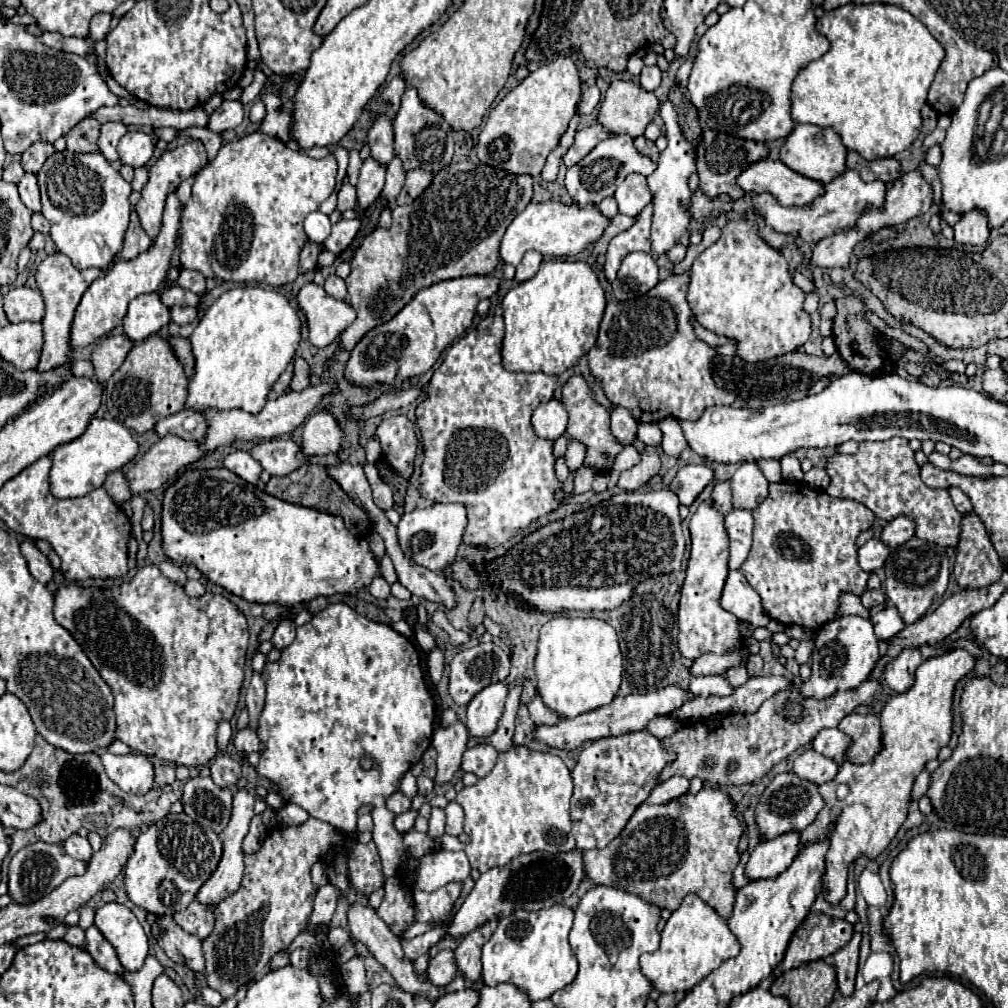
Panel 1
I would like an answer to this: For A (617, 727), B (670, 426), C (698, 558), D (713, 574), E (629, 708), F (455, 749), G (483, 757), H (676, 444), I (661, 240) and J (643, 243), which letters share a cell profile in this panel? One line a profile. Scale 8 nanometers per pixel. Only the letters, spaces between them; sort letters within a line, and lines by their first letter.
A E
B H
C D
F
G
I
J

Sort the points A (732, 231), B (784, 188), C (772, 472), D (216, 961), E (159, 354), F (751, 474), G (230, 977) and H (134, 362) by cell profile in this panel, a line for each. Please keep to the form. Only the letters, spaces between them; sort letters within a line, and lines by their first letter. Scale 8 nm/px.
A
B
C
D G
E H
F

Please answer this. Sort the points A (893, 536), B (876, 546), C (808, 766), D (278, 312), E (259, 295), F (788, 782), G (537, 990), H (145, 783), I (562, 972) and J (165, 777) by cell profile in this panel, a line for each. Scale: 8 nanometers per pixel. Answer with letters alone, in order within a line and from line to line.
A
B
C
D E
F
G I
H
J

